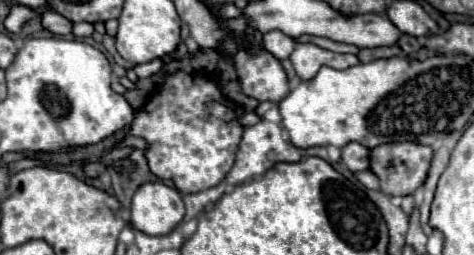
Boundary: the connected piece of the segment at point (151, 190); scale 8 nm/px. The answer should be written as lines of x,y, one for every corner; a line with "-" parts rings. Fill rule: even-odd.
163,182
141,184
133,194
129,224
143,234
165,236
183,220
183,216
185,206
181,194

